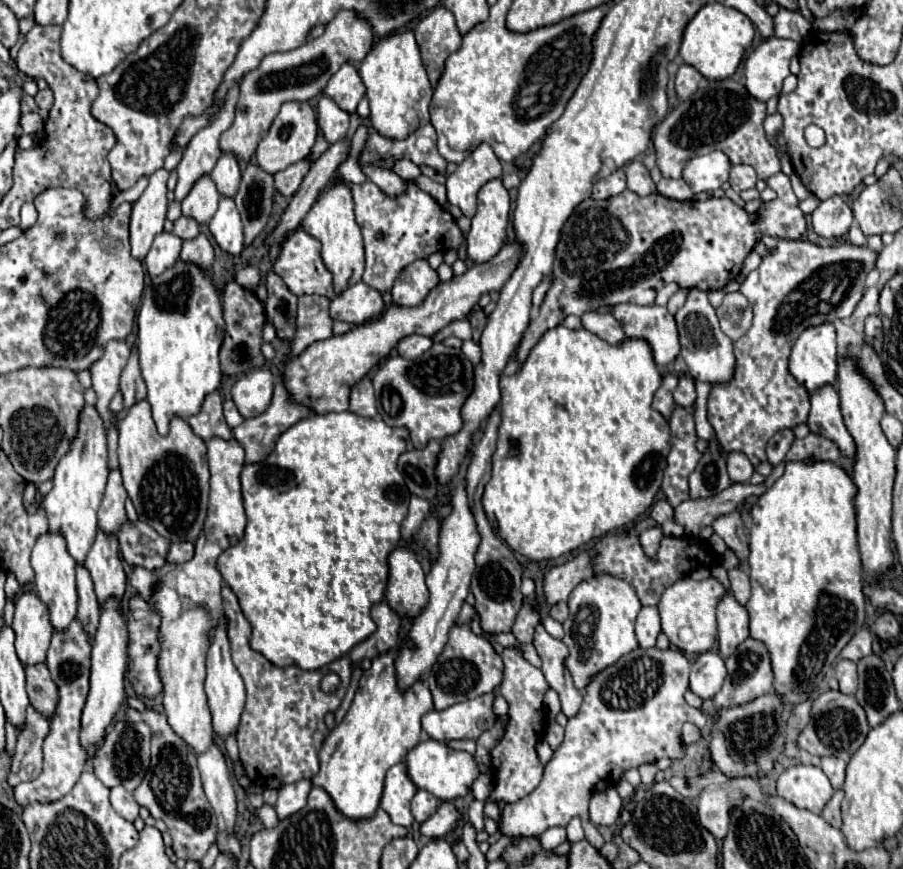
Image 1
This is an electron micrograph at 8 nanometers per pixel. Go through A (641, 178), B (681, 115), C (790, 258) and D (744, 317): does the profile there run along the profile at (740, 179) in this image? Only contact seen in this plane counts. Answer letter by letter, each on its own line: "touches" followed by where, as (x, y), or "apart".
A: apart
B: touches (751, 166)
C: apart
D: apart

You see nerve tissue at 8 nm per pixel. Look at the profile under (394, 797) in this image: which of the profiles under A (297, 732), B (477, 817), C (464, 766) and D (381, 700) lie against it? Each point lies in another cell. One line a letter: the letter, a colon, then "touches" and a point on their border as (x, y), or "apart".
A: apart
B: apart
C: touches (409, 776)
D: touches (384, 779)

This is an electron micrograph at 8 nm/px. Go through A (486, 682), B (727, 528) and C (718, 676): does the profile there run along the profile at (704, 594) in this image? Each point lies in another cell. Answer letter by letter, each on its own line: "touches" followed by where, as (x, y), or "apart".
A: apart
B: apart
C: touches (705, 651)

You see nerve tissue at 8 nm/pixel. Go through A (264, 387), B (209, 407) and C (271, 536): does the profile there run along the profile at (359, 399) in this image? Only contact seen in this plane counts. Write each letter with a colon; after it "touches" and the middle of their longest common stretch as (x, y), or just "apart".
A: apart
B: apart
C: touches (361, 415)

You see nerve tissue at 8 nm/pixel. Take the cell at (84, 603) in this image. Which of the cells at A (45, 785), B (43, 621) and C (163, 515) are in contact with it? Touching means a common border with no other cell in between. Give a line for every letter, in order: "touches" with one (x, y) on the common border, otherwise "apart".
A: touches (83, 629)
B: apart
C: apart

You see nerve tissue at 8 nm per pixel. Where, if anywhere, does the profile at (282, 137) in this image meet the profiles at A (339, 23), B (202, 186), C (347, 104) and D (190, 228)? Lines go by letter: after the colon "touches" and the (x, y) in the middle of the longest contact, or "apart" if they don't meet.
A: touches (273, 120)
B: apart
C: apart
D: apart

